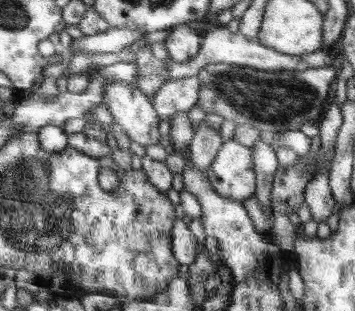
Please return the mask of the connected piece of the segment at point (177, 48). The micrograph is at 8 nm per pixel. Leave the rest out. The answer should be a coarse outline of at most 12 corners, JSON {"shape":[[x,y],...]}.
{"shape":[[187,23],[174,25],[164,44],[168,57],[187,62],[202,35]]}

